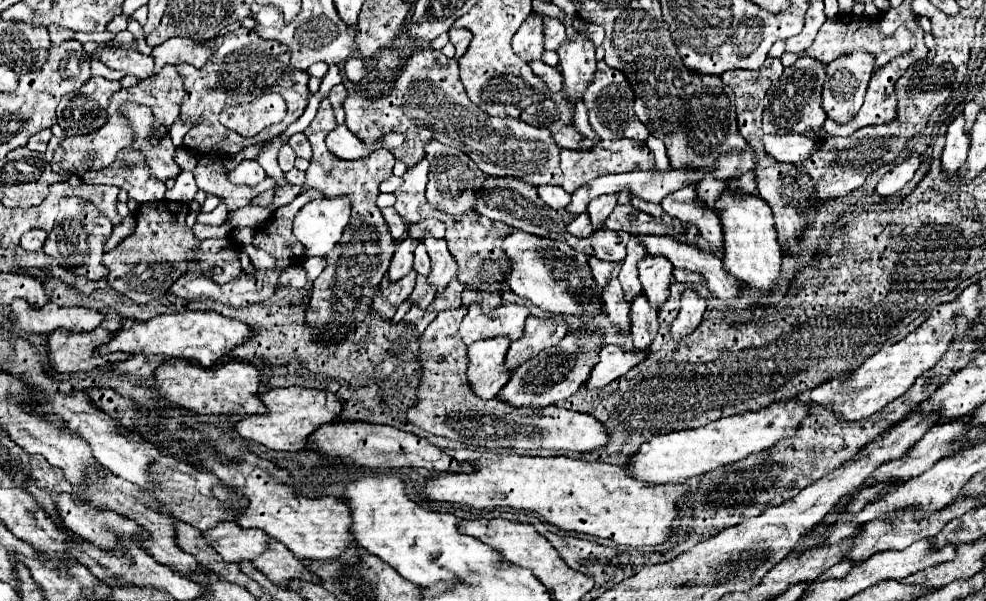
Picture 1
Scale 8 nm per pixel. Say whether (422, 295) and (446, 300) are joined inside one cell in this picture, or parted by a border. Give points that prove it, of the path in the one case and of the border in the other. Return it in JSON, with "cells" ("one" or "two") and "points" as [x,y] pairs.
{"cells":"two","points":[[427,310],[427,308],[432,304],[432,301],[434,301],[437,292]]}

